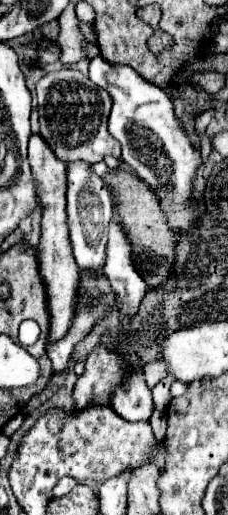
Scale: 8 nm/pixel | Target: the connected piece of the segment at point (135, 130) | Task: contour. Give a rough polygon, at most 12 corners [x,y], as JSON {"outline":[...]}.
{"outline":[[91,59],[113,99],[109,131],[177,233],[205,209],[201,153],[167,93],[131,67]]}

